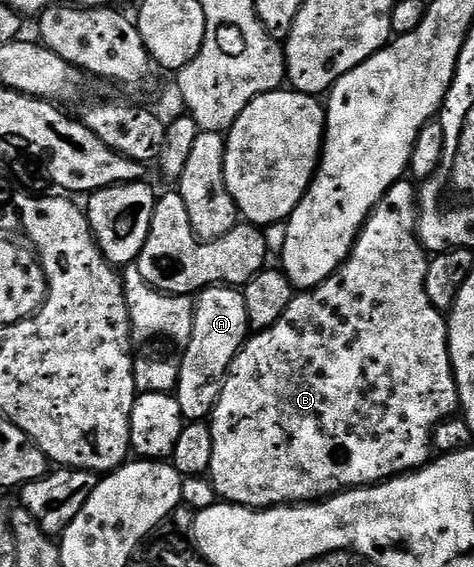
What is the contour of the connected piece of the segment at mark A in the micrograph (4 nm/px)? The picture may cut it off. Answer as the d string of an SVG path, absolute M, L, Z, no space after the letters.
M209 285L197 294L192 319L192 337L181 350L178 361L178 388L176 396L180 411L187 422L205 422L213 413L222 394L222 385L230 374L236 355L246 344L251 332L248 307L244 304L242 289L232 285Z

